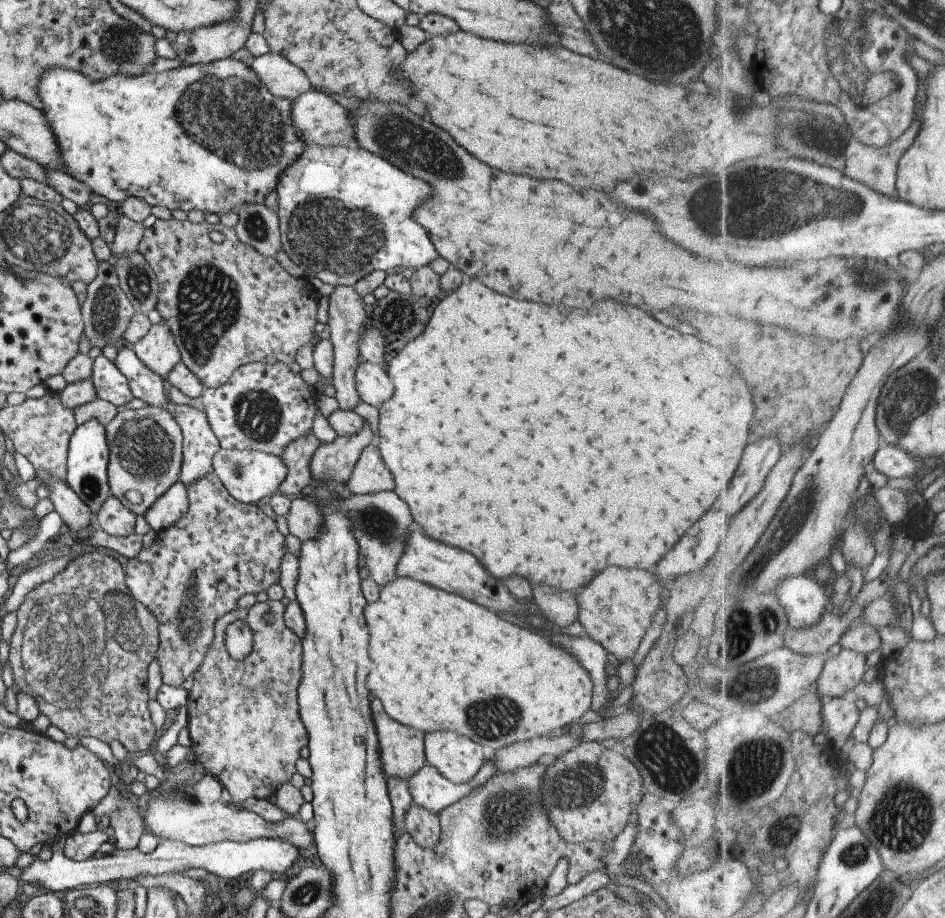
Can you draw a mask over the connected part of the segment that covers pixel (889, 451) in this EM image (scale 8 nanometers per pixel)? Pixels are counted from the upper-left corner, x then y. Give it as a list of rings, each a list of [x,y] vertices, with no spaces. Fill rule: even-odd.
[[[892,444],[879,448],[871,467],[889,479],[913,477],[920,472],[917,469],[915,458],[899,446]]]

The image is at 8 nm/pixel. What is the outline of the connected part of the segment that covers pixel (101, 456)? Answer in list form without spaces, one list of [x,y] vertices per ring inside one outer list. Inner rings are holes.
[[[95,418],[76,426],[68,441],[64,482],[79,496],[79,500],[83,501],[83,504],[89,508],[93,517],[99,512],[105,498],[110,496],[106,478],[107,456],[105,428]]]

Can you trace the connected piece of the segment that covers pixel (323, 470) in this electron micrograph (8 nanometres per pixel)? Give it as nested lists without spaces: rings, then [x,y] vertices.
[[[363,420],[363,426],[357,434],[337,437],[331,444],[316,448],[308,464],[312,483],[348,481],[363,448],[374,443],[367,425]]]

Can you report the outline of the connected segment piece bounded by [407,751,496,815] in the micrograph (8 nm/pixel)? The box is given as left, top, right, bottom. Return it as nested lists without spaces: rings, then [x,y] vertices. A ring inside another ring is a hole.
[[[487,751],[484,763],[474,777],[469,782],[459,784],[448,781],[436,768],[424,764],[407,779],[412,802],[437,815],[440,810],[469,794],[473,787],[483,784],[496,772],[491,756],[493,752]]]

